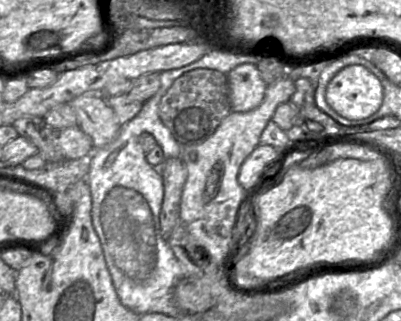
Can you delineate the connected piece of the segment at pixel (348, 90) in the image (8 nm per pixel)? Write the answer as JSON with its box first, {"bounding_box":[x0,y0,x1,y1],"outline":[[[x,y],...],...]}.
{"bounding_box":[326,65,383,120],"outline":[[[362,65],[340,70],[326,88],[327,103],[341,116],[360,120],[375,114],[383,103],[379,79]]]}

